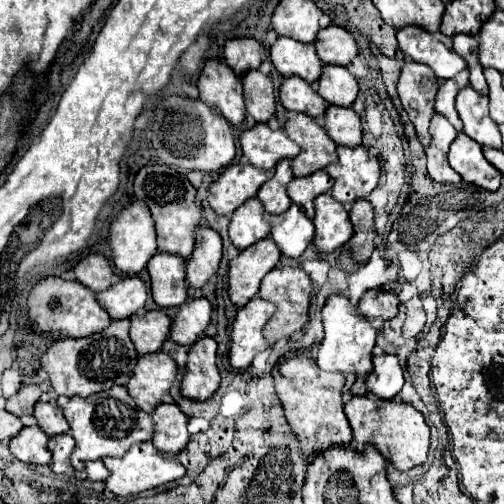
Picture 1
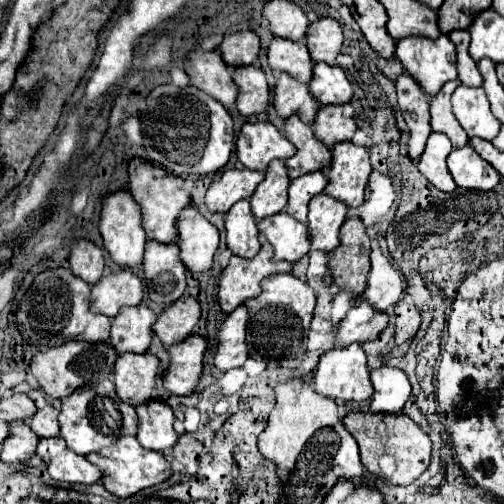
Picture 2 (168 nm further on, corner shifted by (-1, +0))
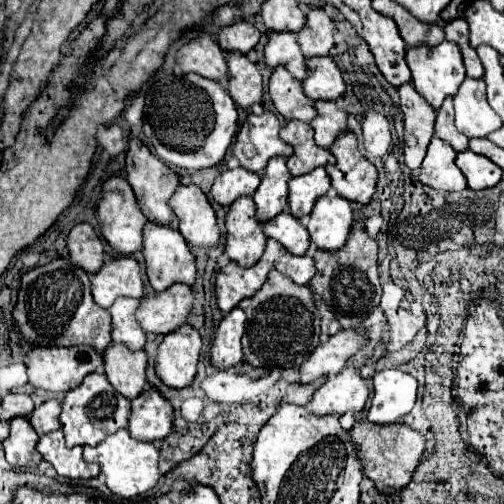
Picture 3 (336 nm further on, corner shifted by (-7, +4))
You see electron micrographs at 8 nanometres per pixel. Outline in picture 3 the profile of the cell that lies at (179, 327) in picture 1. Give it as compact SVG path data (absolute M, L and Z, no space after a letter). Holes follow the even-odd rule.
M173 284L167 292L141 298L137 320L145 332L171 334L183 324L193 310L193 290L185 284Z

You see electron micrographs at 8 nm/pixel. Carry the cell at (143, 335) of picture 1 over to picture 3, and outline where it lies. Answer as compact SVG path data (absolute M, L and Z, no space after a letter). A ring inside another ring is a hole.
M117 298L109 308L113 316L113 342L121 342L131 350L141 350L147 342L147 336L135 318L139 306L139 298Z

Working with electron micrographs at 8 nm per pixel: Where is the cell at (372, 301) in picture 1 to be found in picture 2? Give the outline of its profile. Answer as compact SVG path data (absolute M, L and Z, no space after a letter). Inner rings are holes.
M357 300L347 316L339 322L333 346L345 346L353 342L363 344L367 340L375 340L385 330L387 322L387 314L377 312L367 300Z

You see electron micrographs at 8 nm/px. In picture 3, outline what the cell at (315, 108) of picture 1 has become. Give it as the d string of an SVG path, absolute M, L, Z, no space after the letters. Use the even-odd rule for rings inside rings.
M285 68L273 70L269 80L269 94L275 110L287 120L311 122L317 116L313 100L305 96L301 82L293 78Z

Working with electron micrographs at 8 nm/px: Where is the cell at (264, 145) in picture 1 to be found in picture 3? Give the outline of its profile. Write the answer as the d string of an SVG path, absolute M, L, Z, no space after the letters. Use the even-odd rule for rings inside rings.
M265 112L261 116L249 114L237 132L233 156L243 168L253 172L263 172L273 156L289 158L293 146L279 138L279 130L281 124L273 112Z

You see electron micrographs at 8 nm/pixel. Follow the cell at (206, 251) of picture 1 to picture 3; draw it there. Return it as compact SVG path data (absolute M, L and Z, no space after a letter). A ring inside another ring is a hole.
M179 186L175 196L171 196L171 208L177 214L179 232L189 248L213 250L219 244L221 232L215 212L199 186Z

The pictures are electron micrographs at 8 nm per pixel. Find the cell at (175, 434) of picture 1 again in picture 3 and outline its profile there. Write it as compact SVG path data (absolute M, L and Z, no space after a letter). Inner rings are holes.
M155 388L141 392L131 402L131 408L133 412L129 416L129 432L135 436L135 440L157 442L171 434L173 406Z

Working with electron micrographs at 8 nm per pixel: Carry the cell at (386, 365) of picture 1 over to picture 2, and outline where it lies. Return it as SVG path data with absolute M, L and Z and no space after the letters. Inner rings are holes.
M381 366L379 370L373 370L371 384L375 392L369 404L369 412L375 412L375 414L377 412L399 414L411 396L411 384L405 372L399 368Z

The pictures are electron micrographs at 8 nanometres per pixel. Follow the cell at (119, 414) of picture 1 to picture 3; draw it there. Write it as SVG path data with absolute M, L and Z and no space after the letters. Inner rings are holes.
M93 372L85 376L79 388L67 392L59 420L61 430L65 432L67 446L73 448L73 446L97 446L107 436L115 434L121 428L127 428L129 416L131 416L131 402L111 388L103 372Z

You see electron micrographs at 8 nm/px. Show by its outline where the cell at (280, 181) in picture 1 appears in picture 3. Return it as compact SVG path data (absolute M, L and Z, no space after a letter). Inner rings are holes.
M275 156L269 160L265 168L265 176L261 178L261 186L257 188L257 196L253 200L257 202L257 218L261 222L267 222L281 214L287 208L287 180L291 178L285 158Z

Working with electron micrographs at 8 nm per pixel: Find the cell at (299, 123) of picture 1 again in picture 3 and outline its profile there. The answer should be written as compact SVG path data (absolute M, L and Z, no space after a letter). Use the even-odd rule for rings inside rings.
M291 120L289 124L283 126L281 138L295 148L293 156L287 158L287 168L289 168L291 176L307 174L317 166L335 164L335 156L329 150L315 144L311 126L307 122Z

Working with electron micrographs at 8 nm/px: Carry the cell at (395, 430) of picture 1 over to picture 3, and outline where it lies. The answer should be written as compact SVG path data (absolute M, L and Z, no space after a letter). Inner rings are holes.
M359 420L355 422L355 426L349 430L355 444L359 446L359 458L363 460L363 472L365 476L369 476L377 490L383 494L395 494L399 490L403 490L409 482L411 476L415 472L415 468L419 466L423 454L425 454L425 444L427 438L419 432L413 430L407 424L371 424L367 420Z

